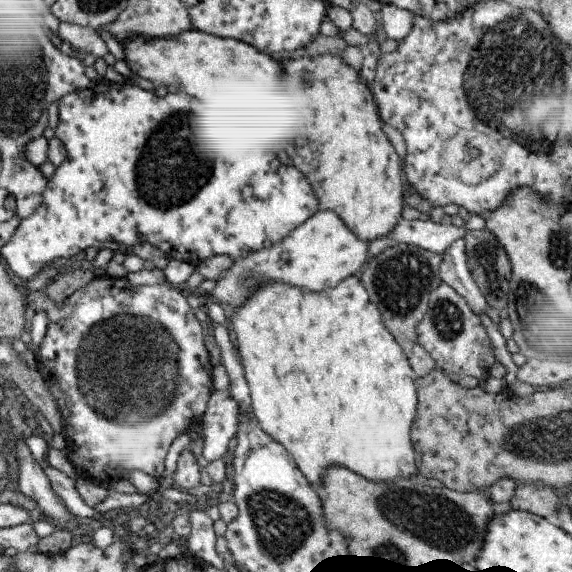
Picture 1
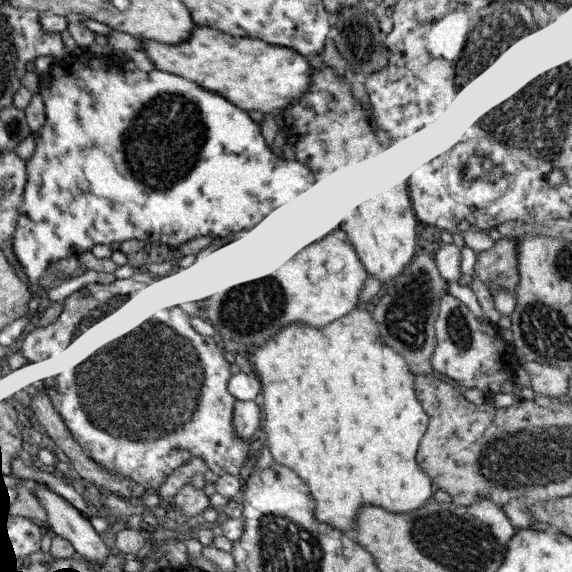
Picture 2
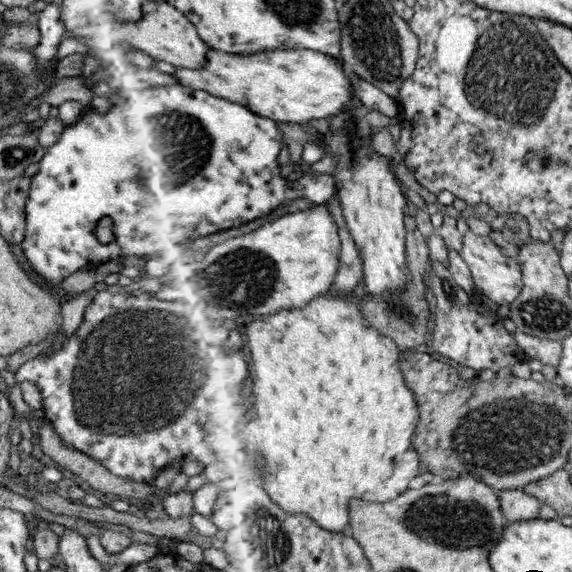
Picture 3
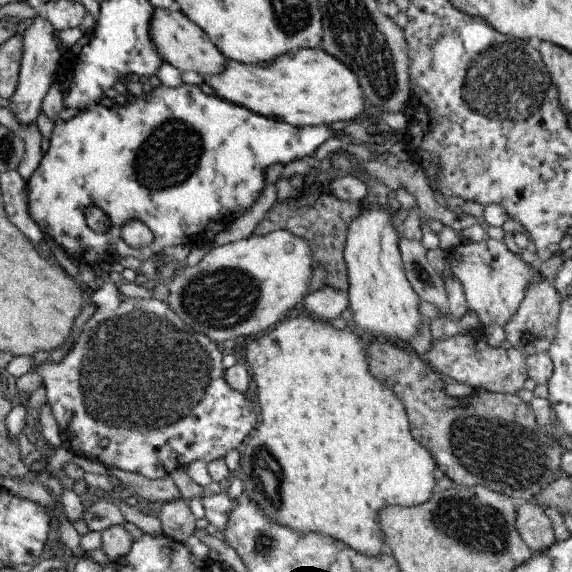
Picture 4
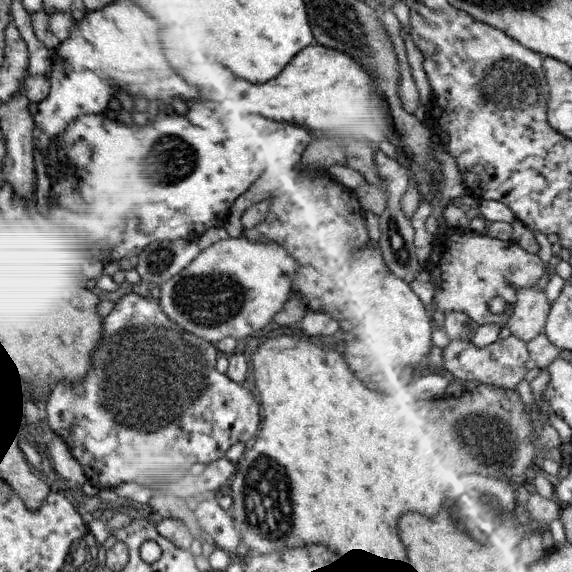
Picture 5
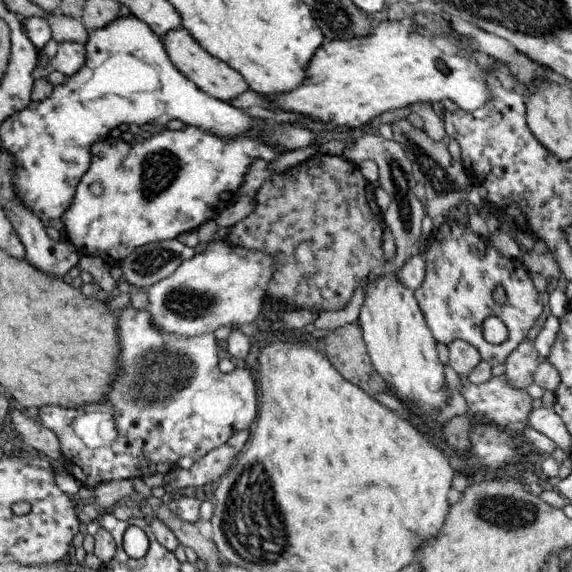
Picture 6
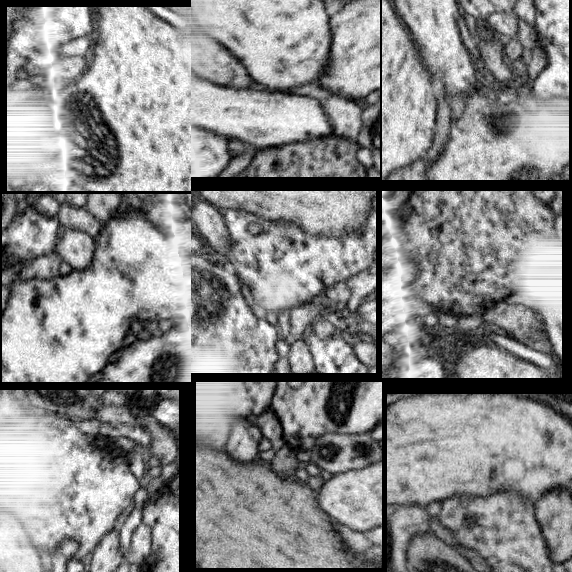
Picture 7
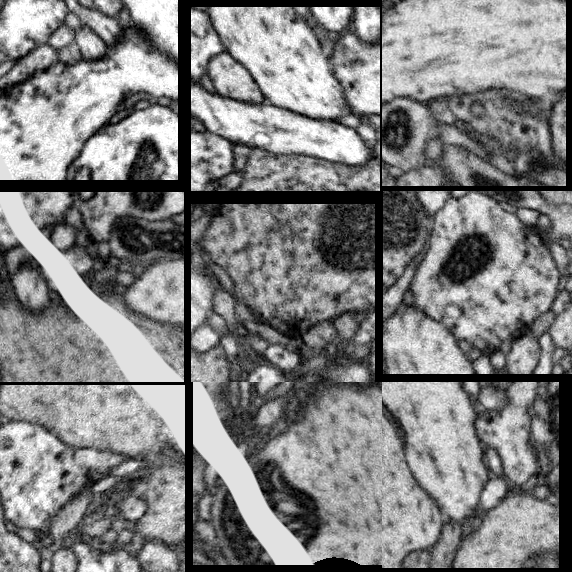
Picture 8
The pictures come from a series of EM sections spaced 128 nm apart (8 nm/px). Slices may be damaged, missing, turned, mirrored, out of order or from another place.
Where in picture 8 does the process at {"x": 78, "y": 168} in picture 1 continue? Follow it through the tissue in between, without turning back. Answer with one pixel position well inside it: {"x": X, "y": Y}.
{"x": 144, "y": 160}

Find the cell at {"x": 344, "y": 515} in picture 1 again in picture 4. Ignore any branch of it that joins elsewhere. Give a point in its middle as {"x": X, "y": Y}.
{"x": 457, "y": 553}

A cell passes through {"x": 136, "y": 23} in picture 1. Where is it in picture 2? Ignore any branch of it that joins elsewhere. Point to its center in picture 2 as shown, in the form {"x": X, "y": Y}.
{"x": 159, "y": 17}

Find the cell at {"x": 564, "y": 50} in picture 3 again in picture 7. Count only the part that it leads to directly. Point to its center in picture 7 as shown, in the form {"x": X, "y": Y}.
{"x": 557, "y": 517}

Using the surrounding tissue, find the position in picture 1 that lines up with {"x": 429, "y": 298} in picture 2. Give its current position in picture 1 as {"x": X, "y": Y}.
{"x": 418, "y": 281}

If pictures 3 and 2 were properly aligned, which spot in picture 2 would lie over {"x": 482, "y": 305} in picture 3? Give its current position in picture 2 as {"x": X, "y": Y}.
{"x": 484, "y": 326}

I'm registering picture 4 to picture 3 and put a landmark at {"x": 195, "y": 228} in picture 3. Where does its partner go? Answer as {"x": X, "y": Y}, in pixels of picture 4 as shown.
{"x": 192, "y": 235}

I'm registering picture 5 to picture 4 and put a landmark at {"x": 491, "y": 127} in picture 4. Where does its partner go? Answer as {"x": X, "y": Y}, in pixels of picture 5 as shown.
{"x": 495, "y": 130}

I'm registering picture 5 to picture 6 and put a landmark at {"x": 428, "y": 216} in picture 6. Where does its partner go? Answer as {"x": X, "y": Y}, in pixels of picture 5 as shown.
{"x": 420, "y": 221}

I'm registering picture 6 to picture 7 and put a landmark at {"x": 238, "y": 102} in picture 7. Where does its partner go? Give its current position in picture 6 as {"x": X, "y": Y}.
{"x": 241, "y": 117}

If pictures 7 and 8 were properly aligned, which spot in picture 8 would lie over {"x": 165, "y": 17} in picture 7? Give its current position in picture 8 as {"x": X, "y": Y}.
{"x": 345, "y": 381}

